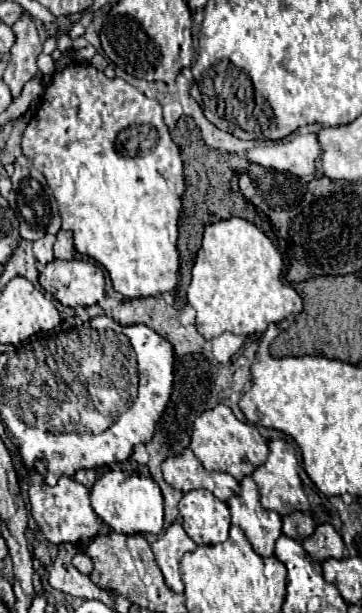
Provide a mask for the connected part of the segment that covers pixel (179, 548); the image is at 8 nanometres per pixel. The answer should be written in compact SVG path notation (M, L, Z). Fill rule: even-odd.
M171 523L169 529L151 545L155 553L155 561L165 577L167 587L177 593L183 593L183 581L179 575L179 561L185 553L195 550L195 541L185 533L181 523Z

